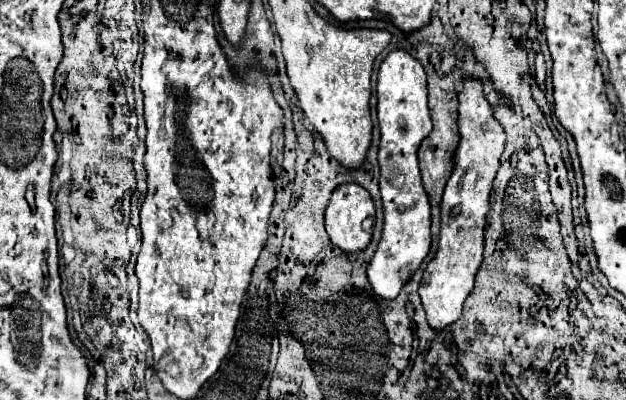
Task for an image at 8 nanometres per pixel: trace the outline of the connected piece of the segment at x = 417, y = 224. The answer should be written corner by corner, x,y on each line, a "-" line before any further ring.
391,51
379,67
377,121
381,131
379,189
385,221
381,241
367,267
367,277
379,297
395,299
403,285
419,269
431,247
431,205
429,195
421,183
417,161
419,145
431,133
431,117
427,107
427,77
423,65
407,51

